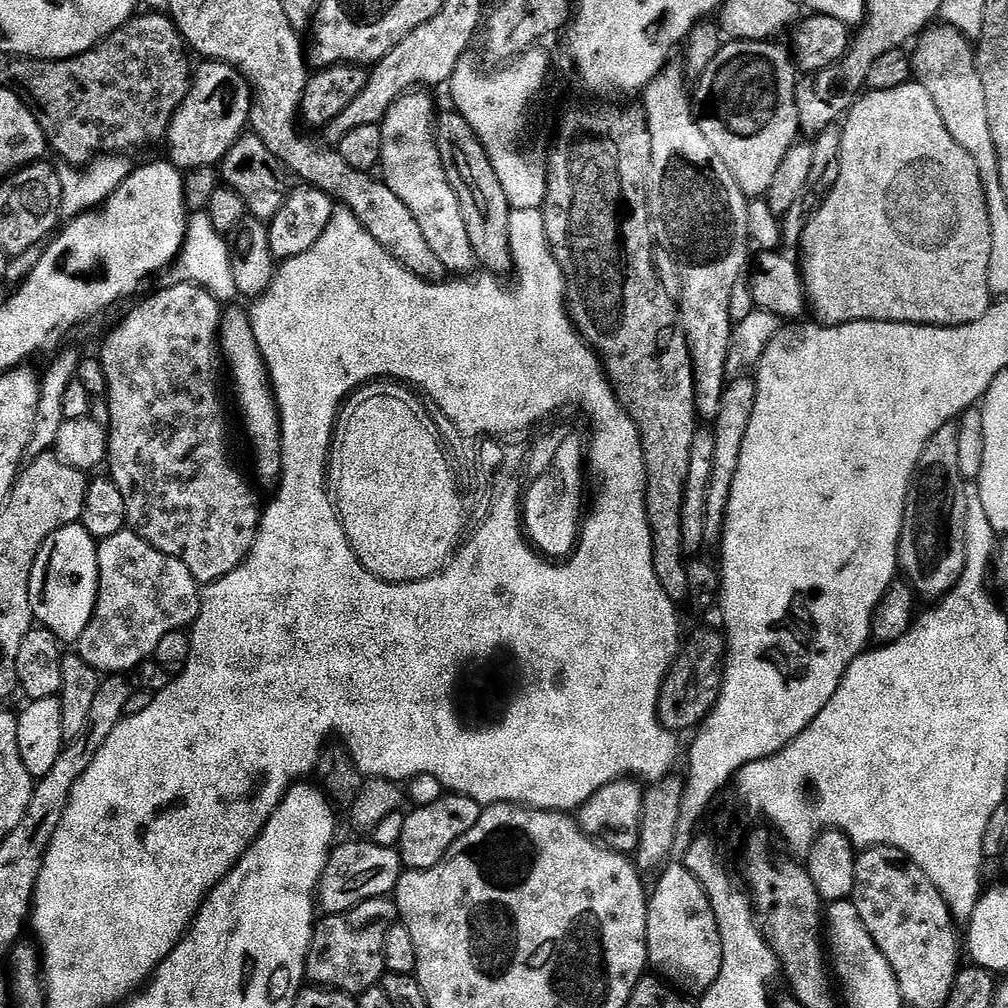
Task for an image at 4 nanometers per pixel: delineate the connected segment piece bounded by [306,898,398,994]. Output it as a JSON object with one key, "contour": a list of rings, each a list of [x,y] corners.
{"contour":[[[392,898],[367,900],[348,912],[325,915],[317,923],[316,933],[312,935],[312,945],[308,951],[307,979],[316,986],[340,988],[353,994],[359,993],[362,986],[379,981],[386,972],[383,959],[356,960],[356,935],[368,936],[375,928],[383,929],[384,920],[392,922],[397,916],[396,902]]]}

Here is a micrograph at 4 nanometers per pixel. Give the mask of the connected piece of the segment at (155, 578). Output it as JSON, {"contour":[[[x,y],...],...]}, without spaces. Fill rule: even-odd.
{"contour":[[[123,530],[101,539],[98,545],[100,586],[93,616],[78,641],[80,656],[90,667],[97,668],[100,674],[128,674],[131,668],[139,669],[145,661],[155,657],[158,642],[162,642],[166,634],[187,629],[196,623],[202,588],[183,562],[162,554],[155,546],[147,544],[137,532]]]}

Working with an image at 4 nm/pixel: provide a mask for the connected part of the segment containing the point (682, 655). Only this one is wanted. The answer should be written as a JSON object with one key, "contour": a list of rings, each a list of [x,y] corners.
{"contour":[[[702,628],[693,634],[689,642],[687,639],[660,686],[657,716],[664,728],[671,732],[680,734],[682,730],[691,731],[702,724],[720,696],[726,642],[717,632]]]}

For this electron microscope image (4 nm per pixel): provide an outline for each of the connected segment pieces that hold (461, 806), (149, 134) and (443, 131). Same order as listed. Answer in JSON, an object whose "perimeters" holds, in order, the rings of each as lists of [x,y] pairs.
{"perimeters":[[[[444,794],[433,805],[413,807],[406,815],[398,845],[401,865],[408,870],[423,870],[442,862],[452,843],[478,822],[481,811],[482,805],[476,800],[455,794]]],[[[161,12],[133,16],[105,40],[99,40],[90,50],[77,56],[65,60],[27,61],[23,95],[34,105],[47,147],[72,164],[68,166],[87,166],[101,154],[132,154],[135,148],[144,148],[159,140],[161,143],[167,137],[170,122],[192,85],[194,63],[175,20]]],[[[455,110],[447,111],[441,111],[436,122],[436,145],[446,178],[450,178],[454,194],[458,194],[458,206],[462,206],[462,219],[466,221],[466,234],[470,234],[470,246],[474,246],[477,261],[485,264],[489,273],[511,273],[510,214],[513,208],[508,205],[506,190],[502,190],[502,182],[498,182],[498,174],[494,174],[494,166],[470,122]]]]}

